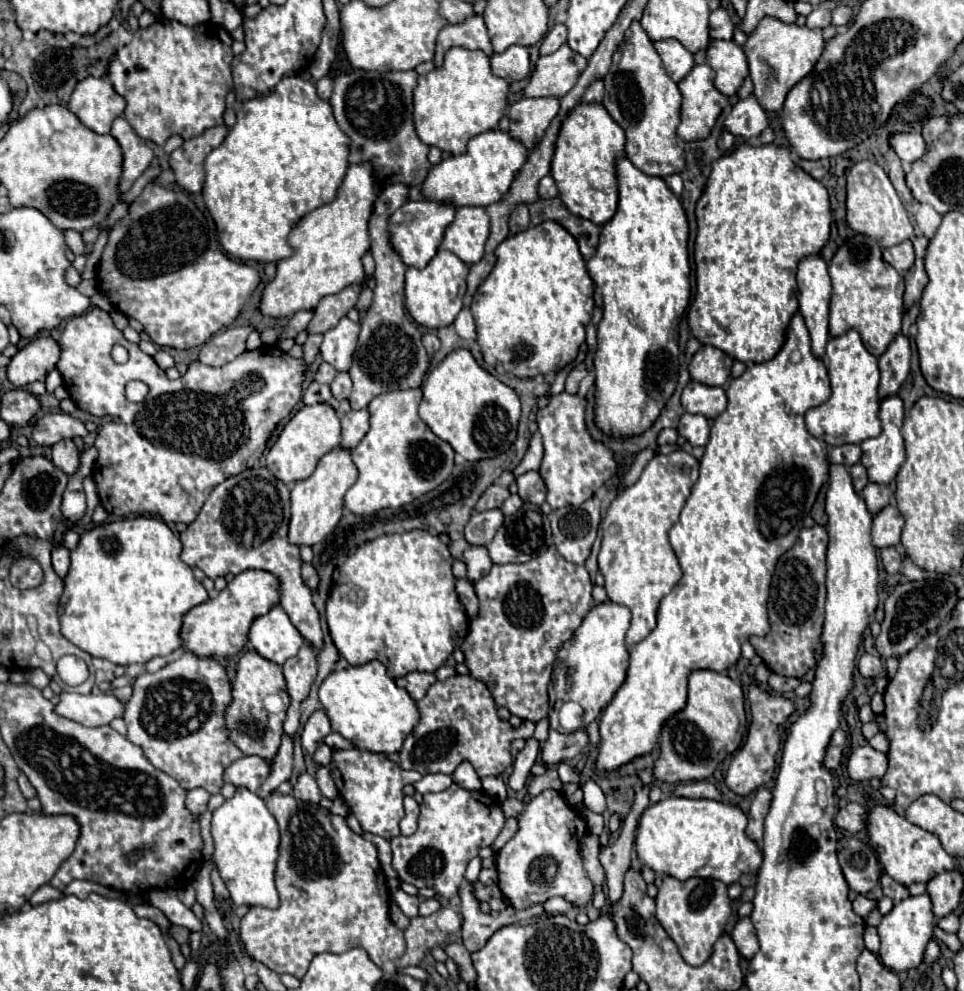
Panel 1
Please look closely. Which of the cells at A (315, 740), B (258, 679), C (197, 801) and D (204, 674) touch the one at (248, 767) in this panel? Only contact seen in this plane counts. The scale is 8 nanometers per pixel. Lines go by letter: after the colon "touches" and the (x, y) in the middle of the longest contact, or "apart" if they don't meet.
A: apart
B: touches (258, 757)
C: apart
D: touches (228, 765)

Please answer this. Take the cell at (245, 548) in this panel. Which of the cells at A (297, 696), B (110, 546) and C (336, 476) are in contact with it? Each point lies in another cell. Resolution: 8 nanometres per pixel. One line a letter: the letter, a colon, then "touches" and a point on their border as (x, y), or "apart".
A: touches (311, 645)
B: touches (180, 554)
C: touches (289, 519)

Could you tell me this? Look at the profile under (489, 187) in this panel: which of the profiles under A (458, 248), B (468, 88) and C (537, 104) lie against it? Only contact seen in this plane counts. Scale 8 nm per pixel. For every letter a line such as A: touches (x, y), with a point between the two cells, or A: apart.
A: touches (471, 205)
B: touches (468, 141)
C: touches (518, 141)

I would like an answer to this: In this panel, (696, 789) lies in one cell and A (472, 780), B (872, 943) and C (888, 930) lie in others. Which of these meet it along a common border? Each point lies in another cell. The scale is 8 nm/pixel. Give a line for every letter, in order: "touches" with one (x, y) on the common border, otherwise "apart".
A: apart
B: apart
C: apart

